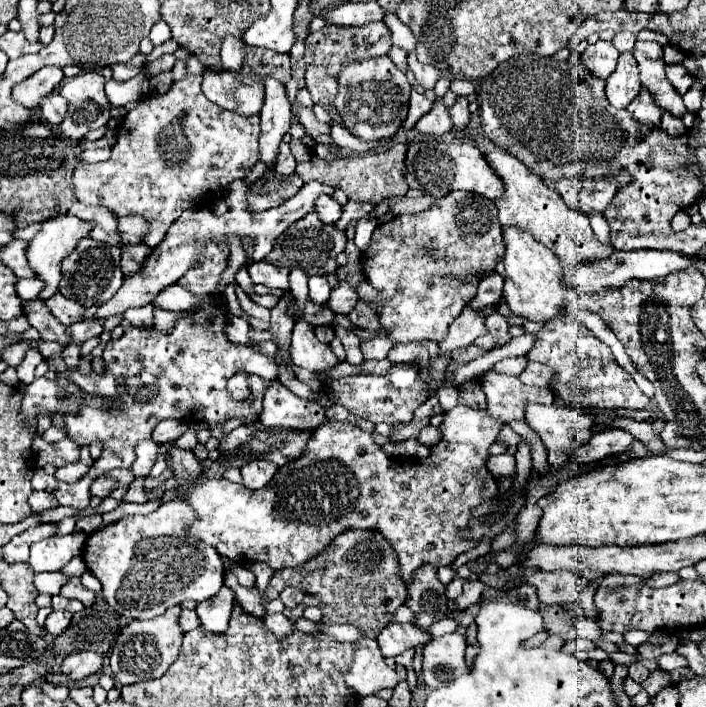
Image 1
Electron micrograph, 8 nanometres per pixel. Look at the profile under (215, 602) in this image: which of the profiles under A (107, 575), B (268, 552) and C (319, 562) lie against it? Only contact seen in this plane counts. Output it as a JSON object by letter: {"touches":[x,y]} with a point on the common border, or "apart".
{"A":{"touches":[212,595]},"B":"apart","C":"apart"}

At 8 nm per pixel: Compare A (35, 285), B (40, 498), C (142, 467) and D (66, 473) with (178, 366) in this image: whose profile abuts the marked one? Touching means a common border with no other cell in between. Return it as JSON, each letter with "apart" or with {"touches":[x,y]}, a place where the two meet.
{"A":"apart","B":{"touches":[49,493]},"C":{"touches":[135,452]},"D":{"touches":[68,481]}}

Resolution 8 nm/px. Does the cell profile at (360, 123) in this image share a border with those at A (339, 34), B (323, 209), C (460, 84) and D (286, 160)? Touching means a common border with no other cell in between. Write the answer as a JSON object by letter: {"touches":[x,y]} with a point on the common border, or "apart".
{"A":{"touches":[358,61]},"B":"apart","C":"apart","D":"apart"}

